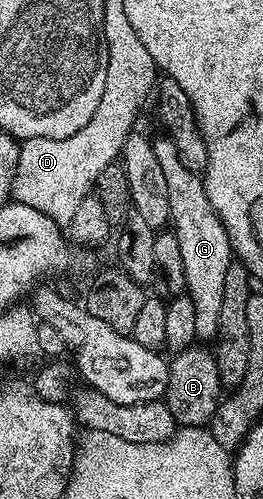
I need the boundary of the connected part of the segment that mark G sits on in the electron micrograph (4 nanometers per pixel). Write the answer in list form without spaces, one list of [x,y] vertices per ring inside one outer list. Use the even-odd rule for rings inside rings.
[[[162,136],[156,137],[153,141],[153,152],[157,152],[157,161],[165,175],[165,185],[169,196],[169,208],[171,209],[171,222],[177,236],[177,244],[181,247],[181,257],[185,263],[185,293],[193,300],[193,312],[195,313],[197,332],[196,339],[214,340],[217,336],[217,323],[221,317],[221,299],[225,292],[225,272],[229,272],[233,261],[231,241],[225,232],[225,224],[217,216],[213,204],[209,204],[209,196],[203,187],[203,179],[198,173],[194,174],[186,166],[184,155],[180,154],[173,138]]]

